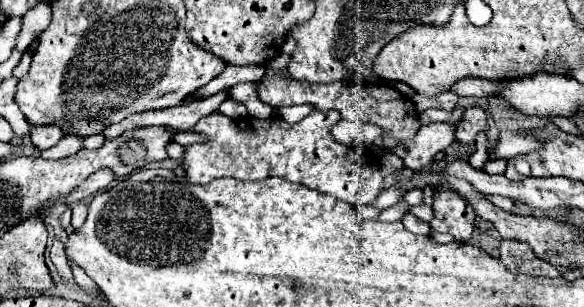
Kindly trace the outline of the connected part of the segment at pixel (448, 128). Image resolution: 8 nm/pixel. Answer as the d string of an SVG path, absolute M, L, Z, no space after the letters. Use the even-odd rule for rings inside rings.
M428 123L420 127L412 141L392 147L390 151L398 155L408 169L428 171L434 155L444 151L456 141L454 133L456 133L454 123Z

